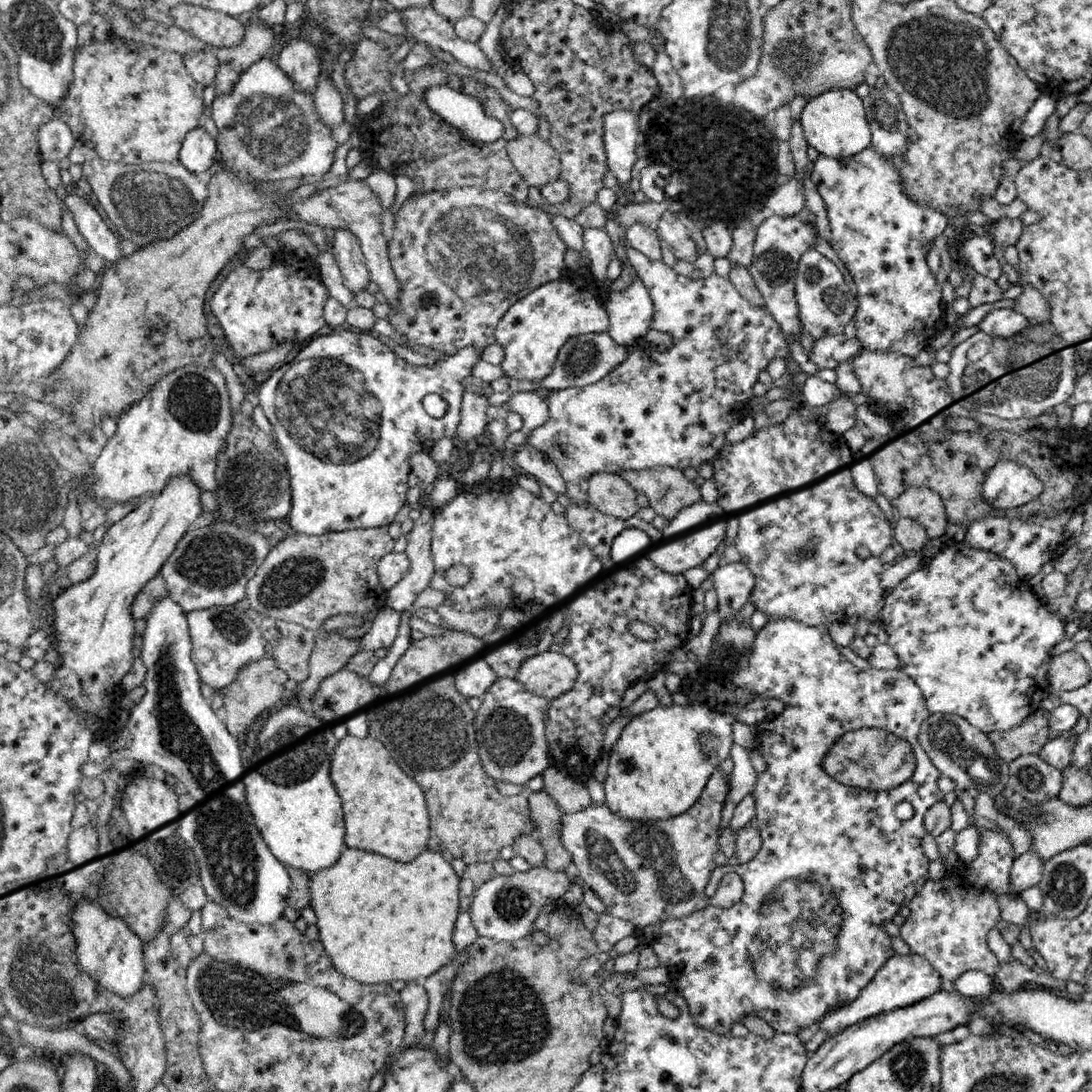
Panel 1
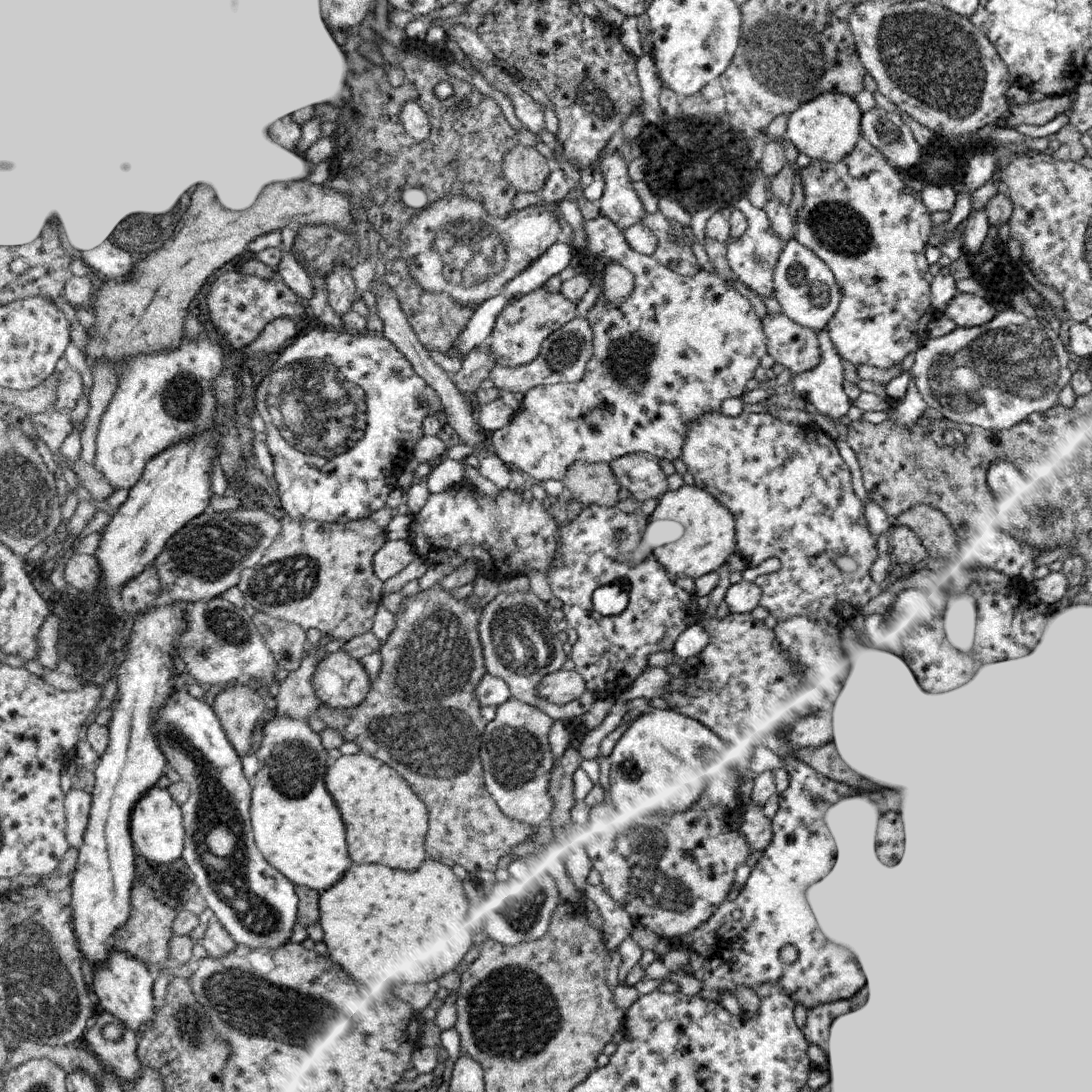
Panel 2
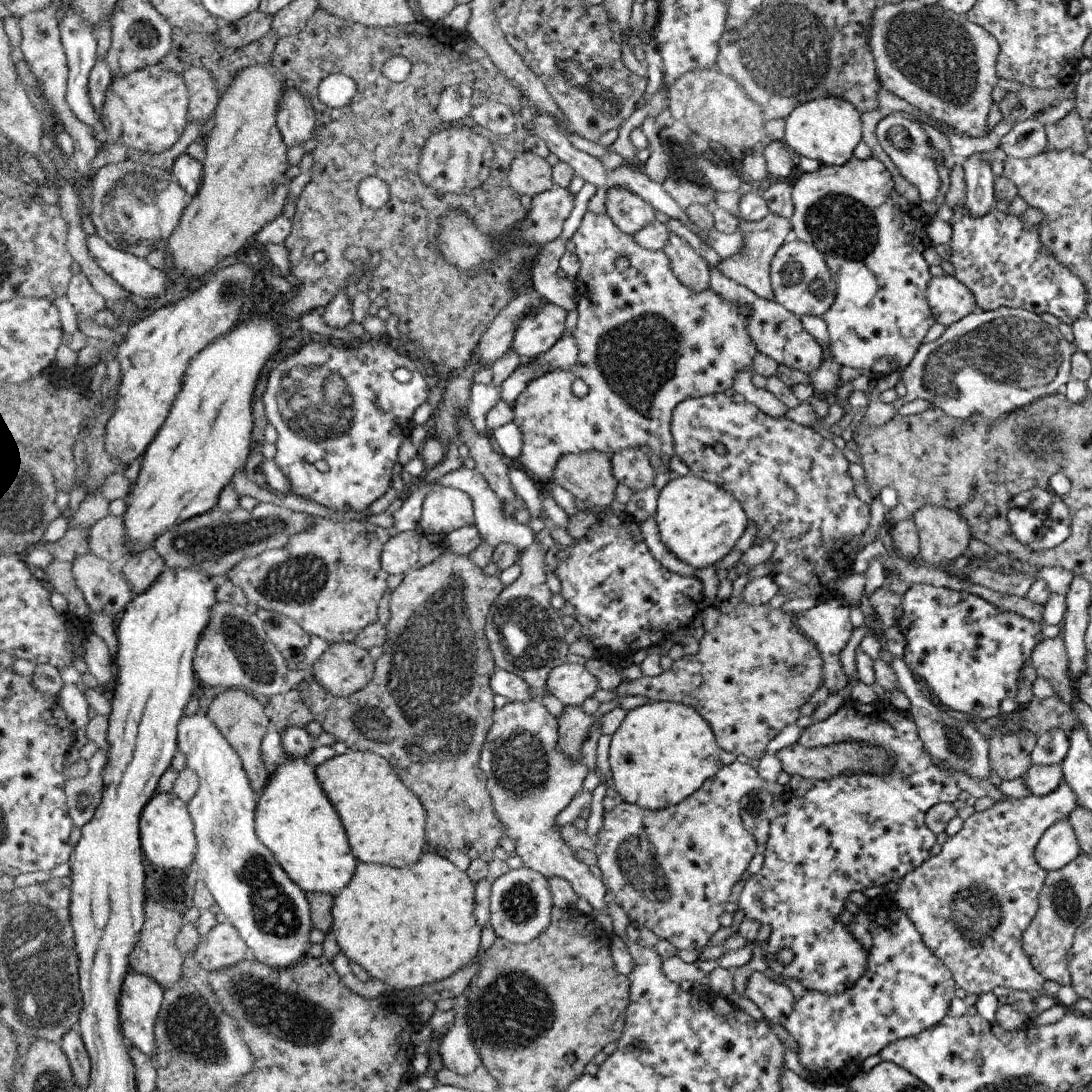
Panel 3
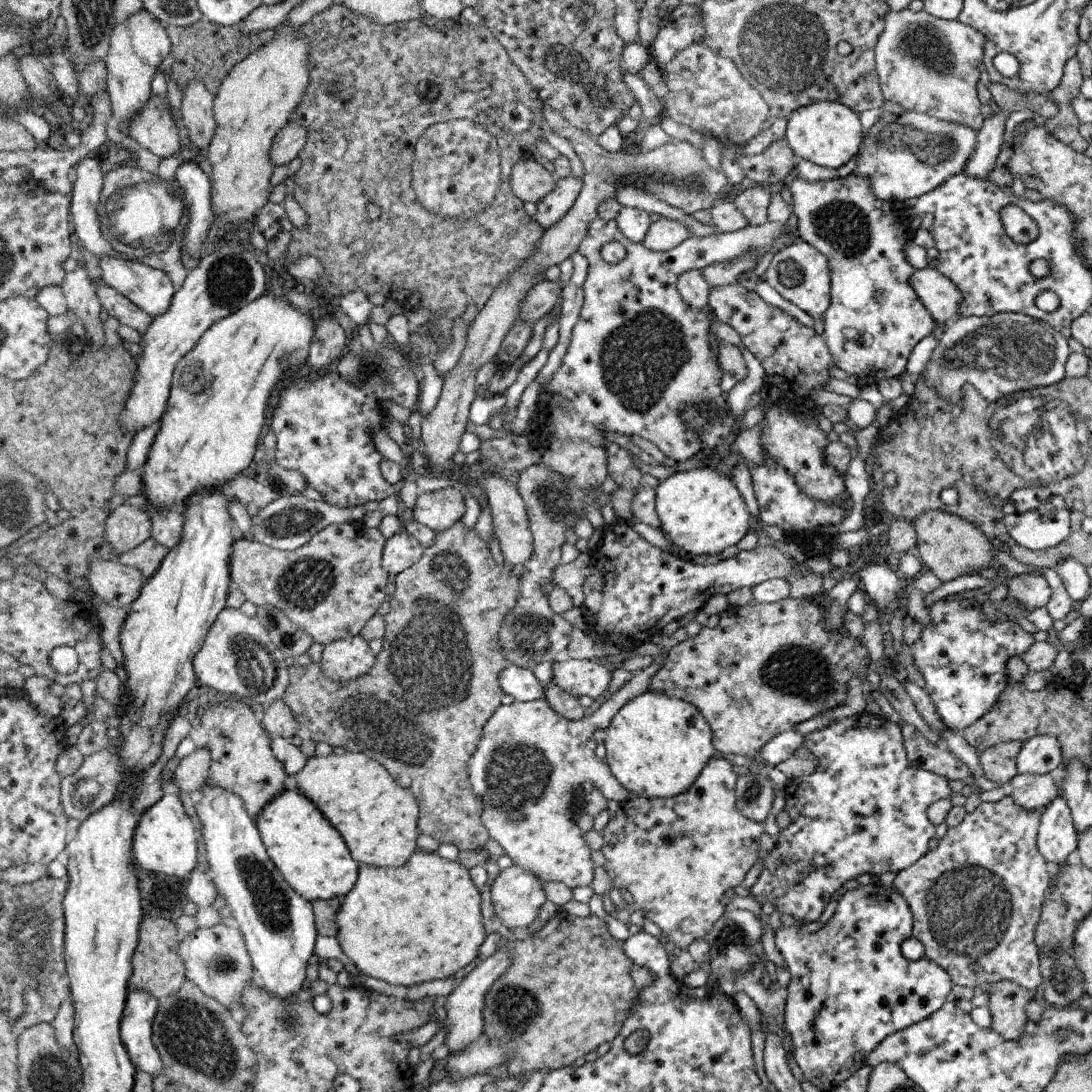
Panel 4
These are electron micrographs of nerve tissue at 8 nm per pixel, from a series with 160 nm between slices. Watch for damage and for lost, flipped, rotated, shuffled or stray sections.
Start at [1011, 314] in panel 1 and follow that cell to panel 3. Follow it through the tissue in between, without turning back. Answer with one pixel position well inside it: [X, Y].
[952, 301]

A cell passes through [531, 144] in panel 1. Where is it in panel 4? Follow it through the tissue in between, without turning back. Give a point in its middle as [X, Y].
[531, 182]

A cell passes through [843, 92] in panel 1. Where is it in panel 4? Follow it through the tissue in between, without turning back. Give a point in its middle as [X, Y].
[830, 134]

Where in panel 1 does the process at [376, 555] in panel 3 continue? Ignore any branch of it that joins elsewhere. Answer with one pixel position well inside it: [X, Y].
[307, 578]

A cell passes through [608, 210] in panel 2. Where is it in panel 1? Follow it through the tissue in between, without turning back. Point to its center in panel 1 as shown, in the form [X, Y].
[622, 129]

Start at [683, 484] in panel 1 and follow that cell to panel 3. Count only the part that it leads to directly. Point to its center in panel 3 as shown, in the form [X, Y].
[632, 468]

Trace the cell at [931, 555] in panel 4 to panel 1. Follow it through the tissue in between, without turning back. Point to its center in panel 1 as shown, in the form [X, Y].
[923, 504]

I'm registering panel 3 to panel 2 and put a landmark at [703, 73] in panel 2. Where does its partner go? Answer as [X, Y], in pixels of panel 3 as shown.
[707, 70]

